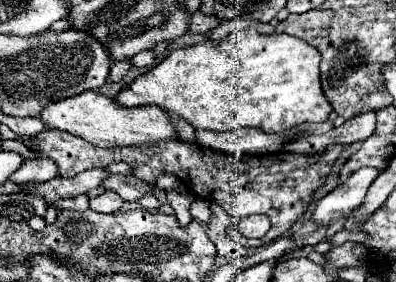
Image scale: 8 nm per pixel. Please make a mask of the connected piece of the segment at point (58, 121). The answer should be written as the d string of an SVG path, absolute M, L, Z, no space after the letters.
M94 90L82 92L82 94L72 96L72 98L62 98L62 100L56 100L56 102L48 102L44 106L44 110L40 110L38 116L46 124L46 128L70 132L70 134L74 134L78 138L84 138L86 142L90 142L94 146L100 146L100 148L134 146L134 144L178 138L168 114L162 108L158 108L158 106L122 108L122 106L116 106L112 98L96 94Z

